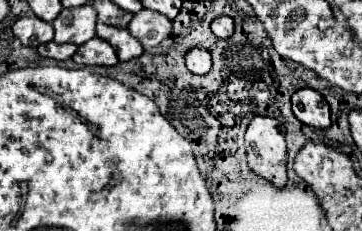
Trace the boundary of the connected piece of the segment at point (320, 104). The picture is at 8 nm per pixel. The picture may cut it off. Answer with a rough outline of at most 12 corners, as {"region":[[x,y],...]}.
{"region":[[317,91],[293,93],[293,113],[317,129],[331,125],[329,105]]}

